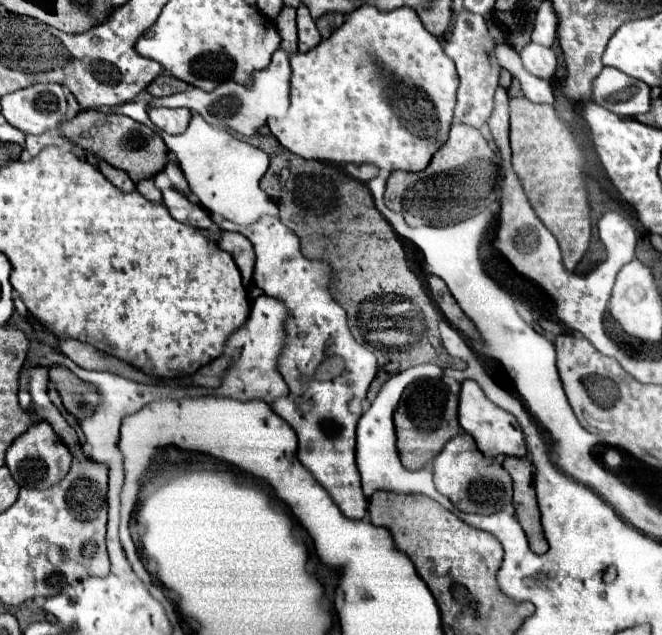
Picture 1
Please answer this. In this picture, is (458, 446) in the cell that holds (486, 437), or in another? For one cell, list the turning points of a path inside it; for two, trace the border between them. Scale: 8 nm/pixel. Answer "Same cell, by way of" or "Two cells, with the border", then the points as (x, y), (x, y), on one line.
Two cells, with the border (461, 431), (467, 432), (473, 437), (481, 453), (484, 453), (487, 457), (501, 460)

